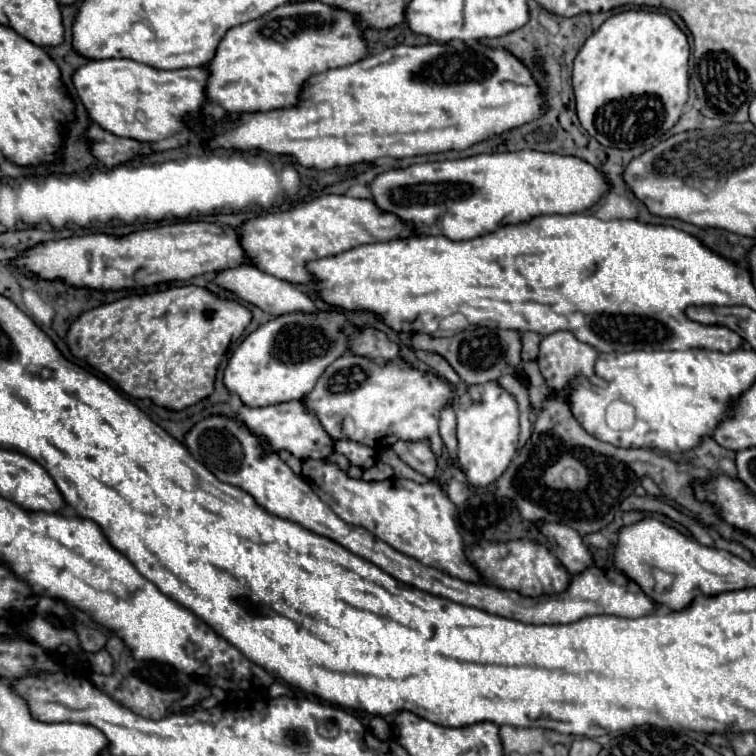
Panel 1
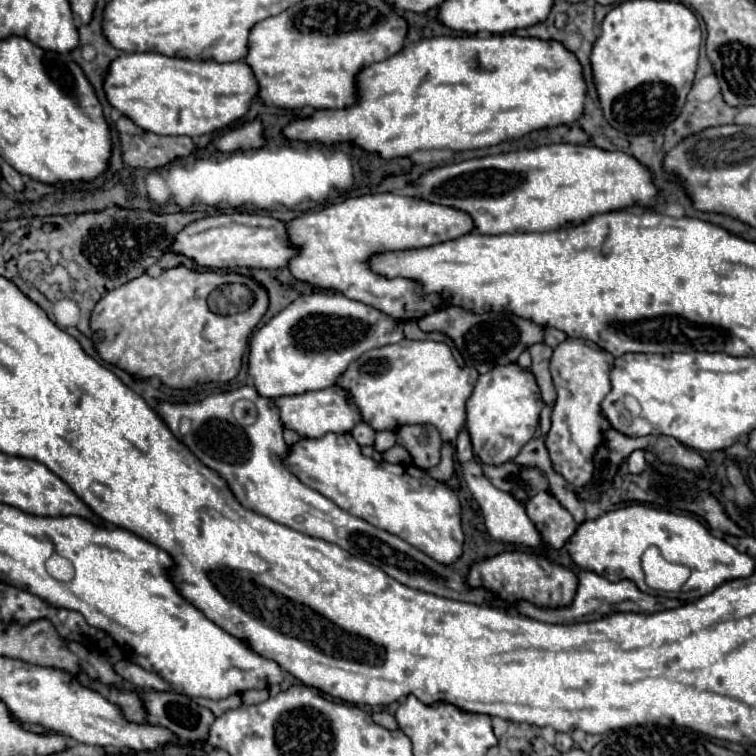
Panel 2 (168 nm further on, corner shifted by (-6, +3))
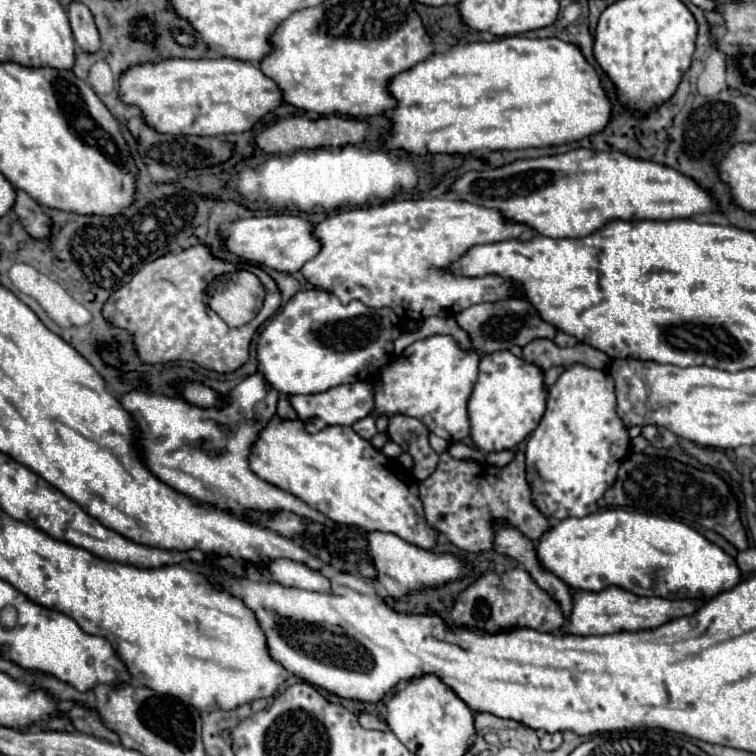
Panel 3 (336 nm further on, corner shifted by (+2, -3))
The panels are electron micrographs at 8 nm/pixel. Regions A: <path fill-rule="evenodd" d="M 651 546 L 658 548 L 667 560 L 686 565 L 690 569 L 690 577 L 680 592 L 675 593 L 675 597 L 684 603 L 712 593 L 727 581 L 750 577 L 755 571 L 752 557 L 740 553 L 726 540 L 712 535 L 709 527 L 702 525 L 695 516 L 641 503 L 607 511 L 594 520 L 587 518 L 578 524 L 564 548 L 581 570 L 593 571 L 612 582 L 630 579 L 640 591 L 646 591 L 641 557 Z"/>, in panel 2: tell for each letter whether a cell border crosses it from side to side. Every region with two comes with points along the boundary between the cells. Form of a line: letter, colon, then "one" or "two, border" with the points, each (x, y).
A: one

